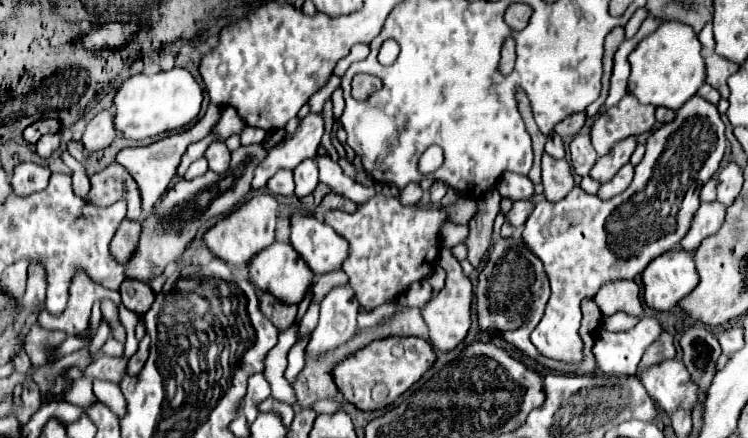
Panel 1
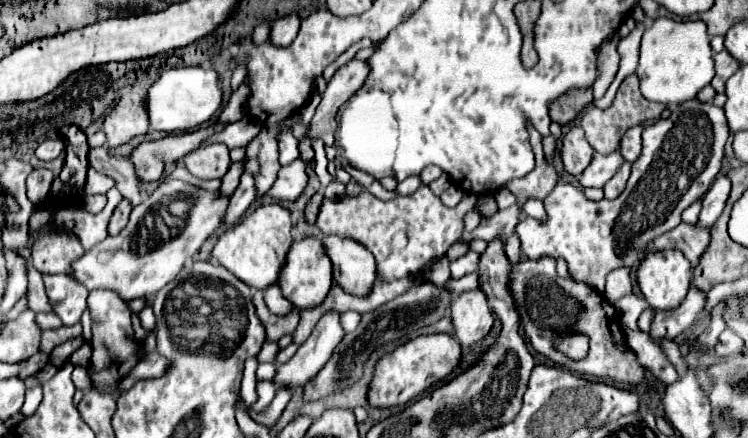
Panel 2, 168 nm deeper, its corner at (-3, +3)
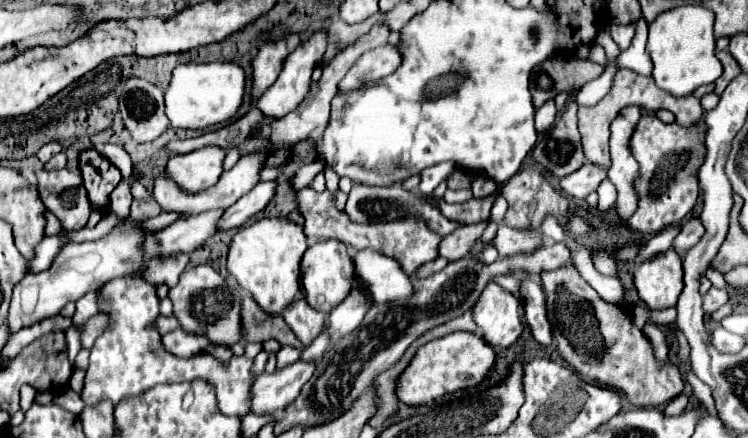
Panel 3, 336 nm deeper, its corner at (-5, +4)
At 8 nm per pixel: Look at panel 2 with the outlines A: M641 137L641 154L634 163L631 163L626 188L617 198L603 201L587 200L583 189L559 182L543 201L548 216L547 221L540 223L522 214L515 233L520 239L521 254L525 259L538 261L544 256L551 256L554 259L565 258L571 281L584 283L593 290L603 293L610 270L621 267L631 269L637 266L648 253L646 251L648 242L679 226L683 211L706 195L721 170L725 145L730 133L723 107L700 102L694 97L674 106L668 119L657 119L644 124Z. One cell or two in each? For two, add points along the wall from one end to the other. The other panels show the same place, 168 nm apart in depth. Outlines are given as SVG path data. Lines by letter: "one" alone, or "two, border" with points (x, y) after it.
A: one

